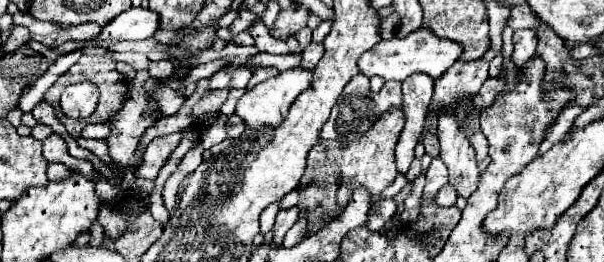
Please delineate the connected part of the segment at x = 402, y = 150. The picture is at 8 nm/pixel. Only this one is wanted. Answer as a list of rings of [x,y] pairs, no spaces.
[[[415,73],[409,79],[403,81],[403,115],[405,125],[397,141],[395,157],[397,157],[397,171],[407,173],[411,161],[413,161],[413,149],[419,141],[419,135],[423,131],[427,107],[431,103],[433,95],[433,79],[425,73]]]

